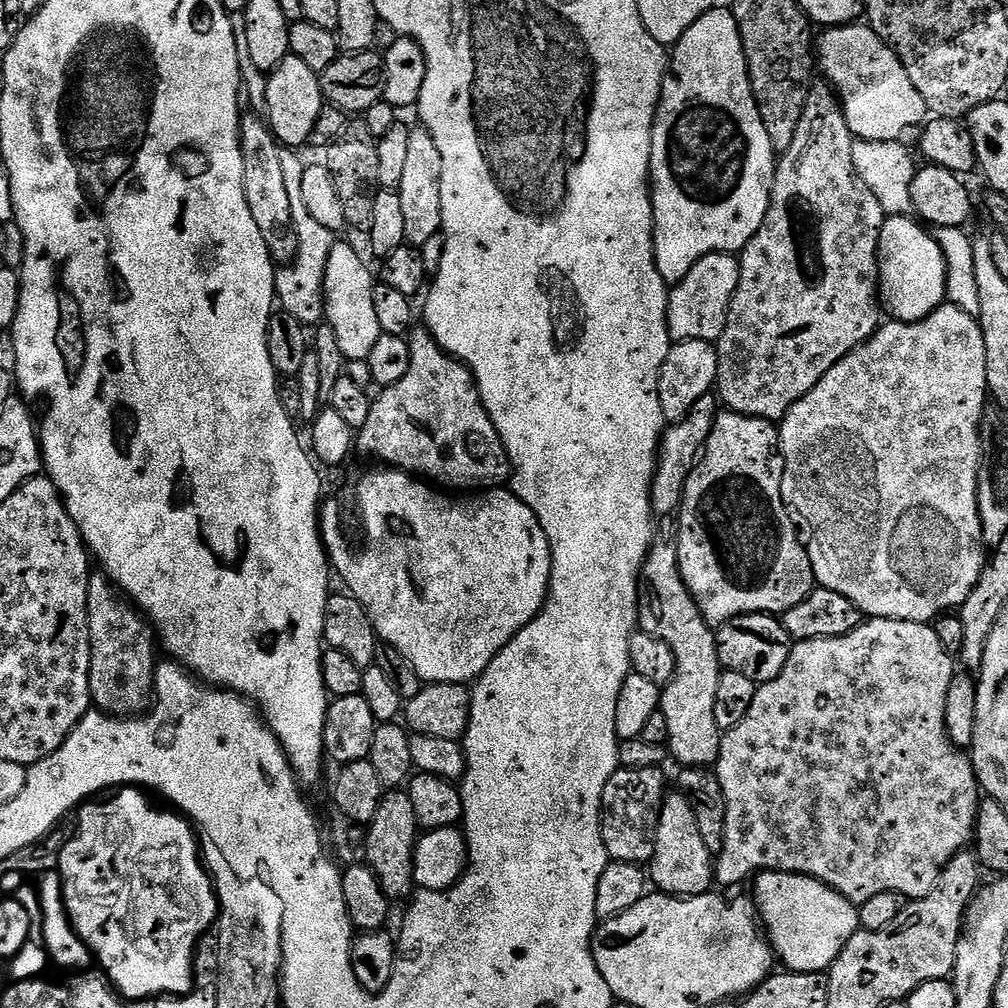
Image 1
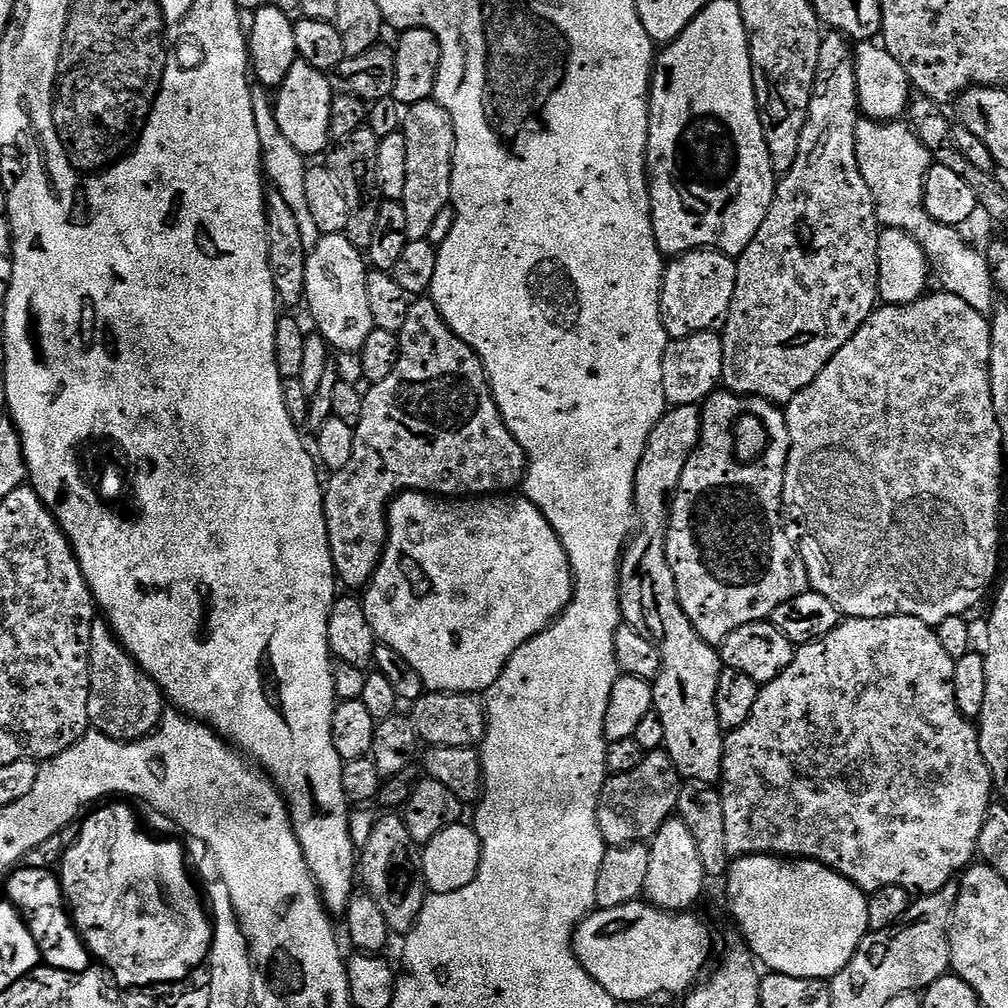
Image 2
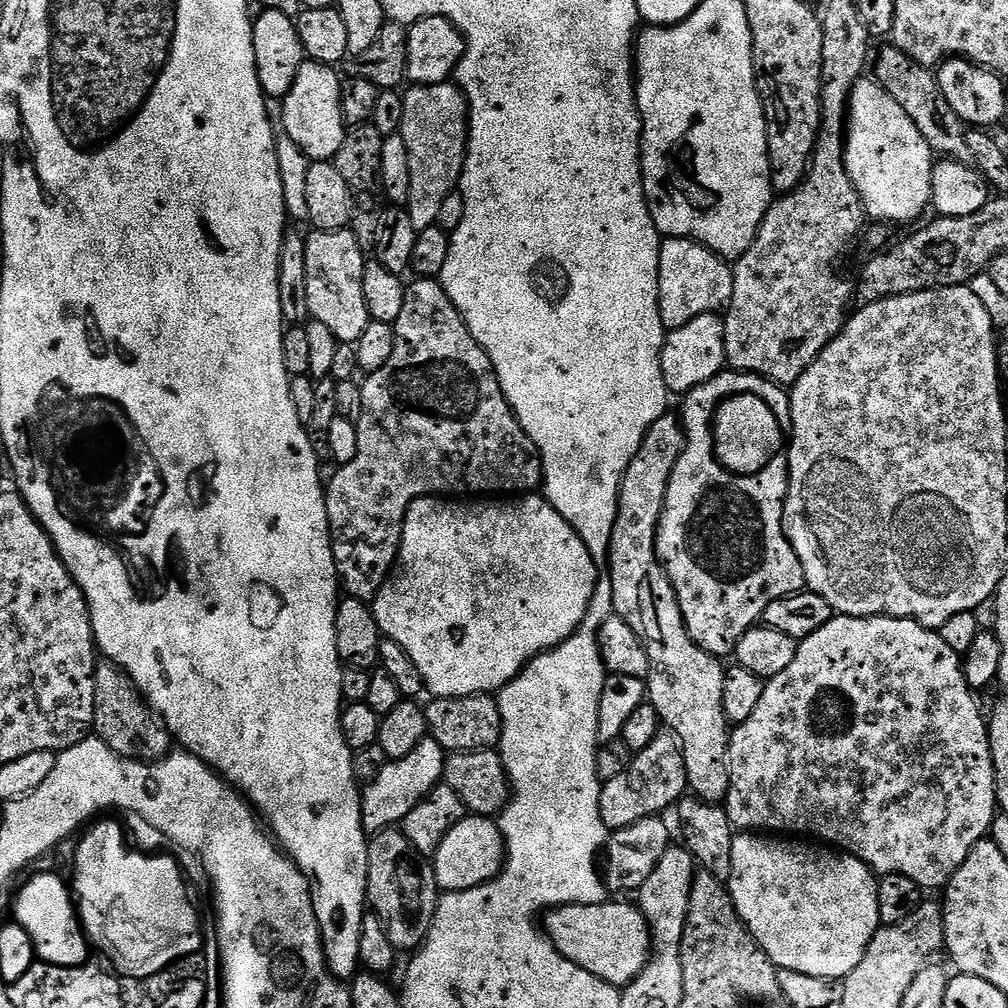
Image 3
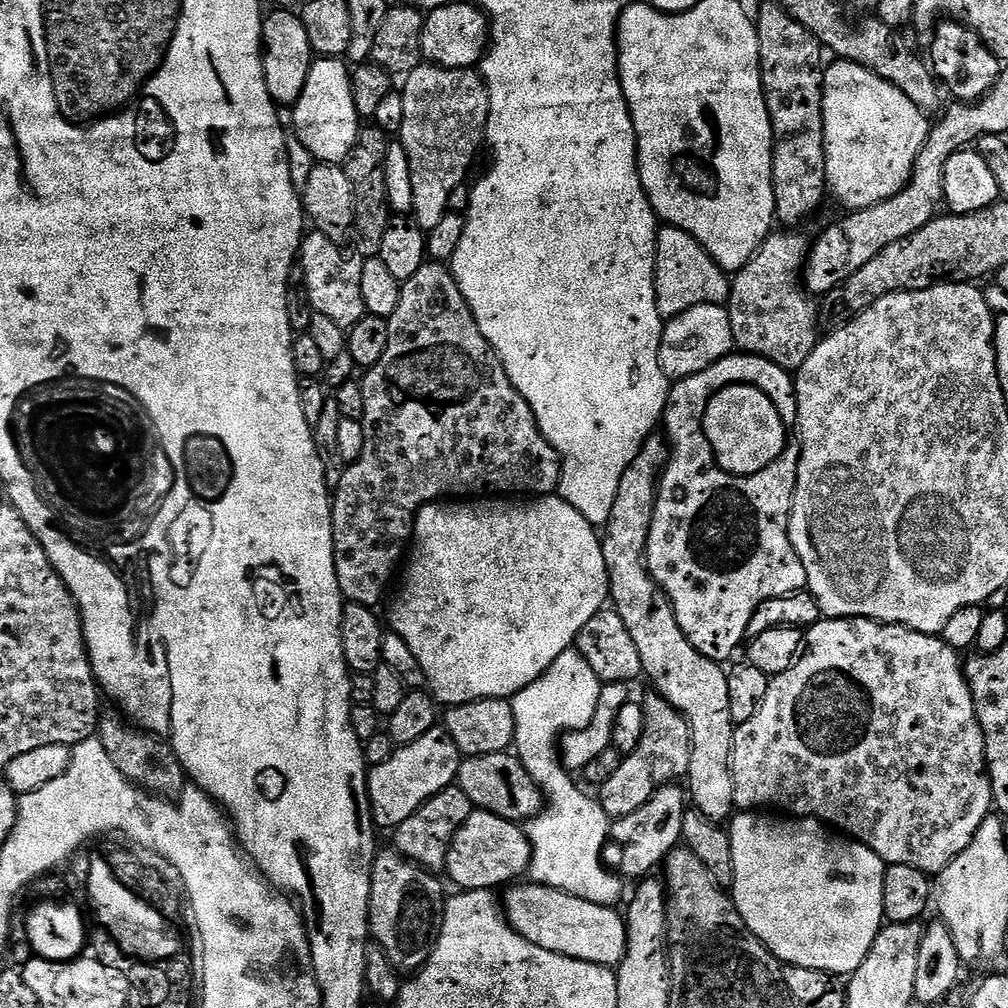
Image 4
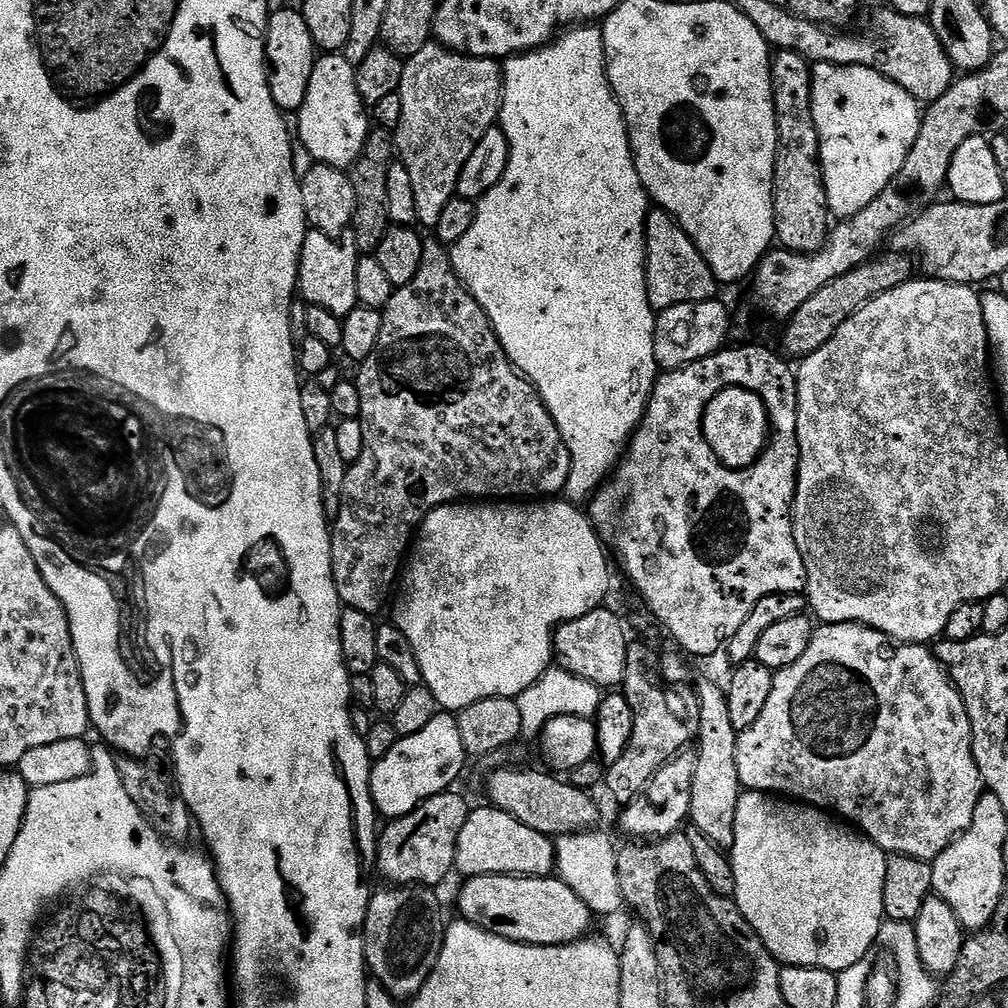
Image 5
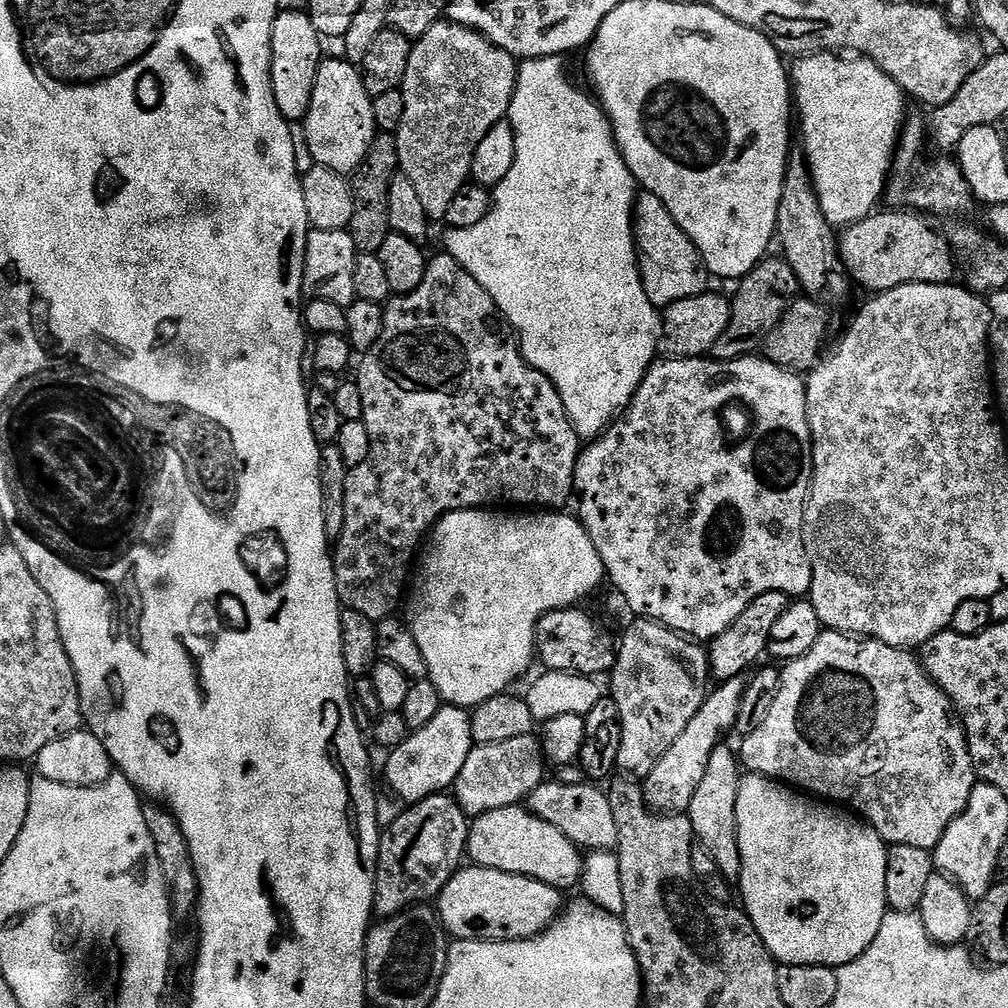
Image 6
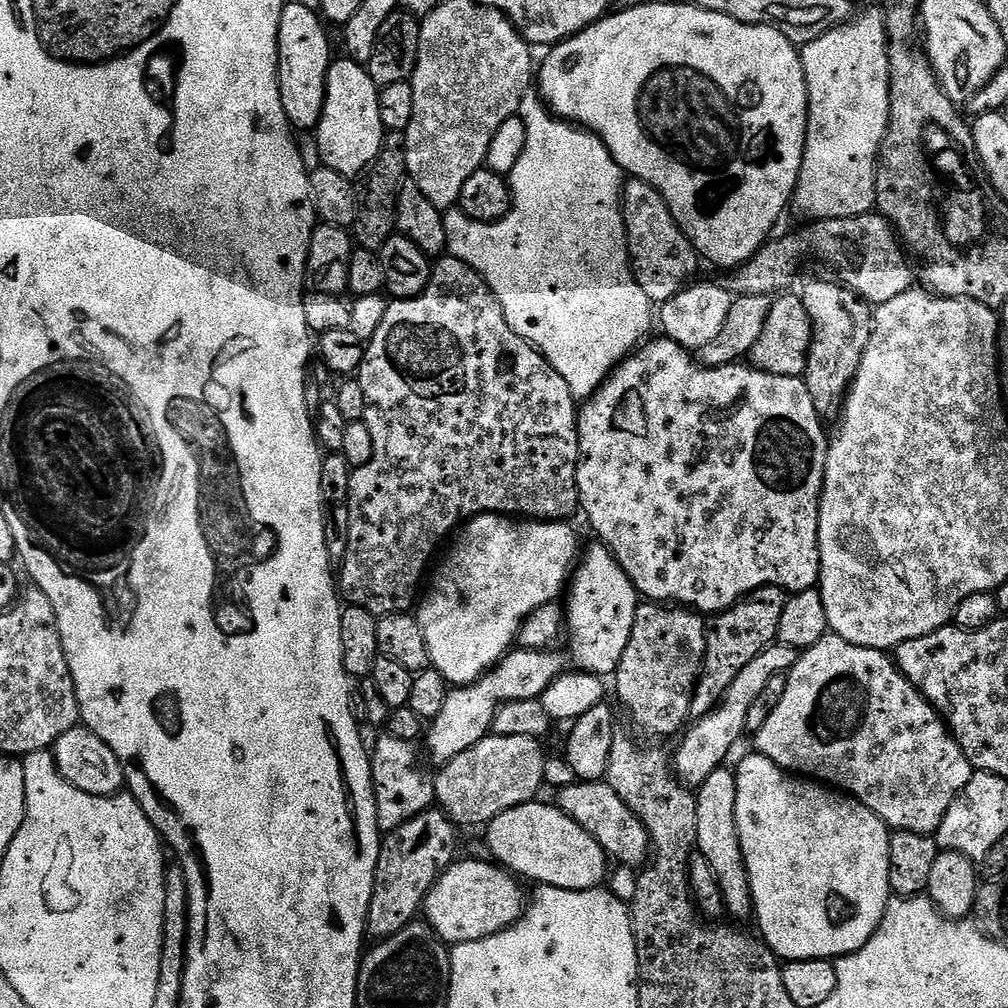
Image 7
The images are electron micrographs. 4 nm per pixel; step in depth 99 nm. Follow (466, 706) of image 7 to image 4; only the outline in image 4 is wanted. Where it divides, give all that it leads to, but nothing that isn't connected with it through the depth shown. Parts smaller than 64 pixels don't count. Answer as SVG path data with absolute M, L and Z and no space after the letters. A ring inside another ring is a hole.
M442 726L431 728L418 742L399 745L386 762L375 765L368 774L368 804L372 808L373 825L380 830L395 830L414 810L434 798L434 794L453 787L461 759L458 746L454 746Z

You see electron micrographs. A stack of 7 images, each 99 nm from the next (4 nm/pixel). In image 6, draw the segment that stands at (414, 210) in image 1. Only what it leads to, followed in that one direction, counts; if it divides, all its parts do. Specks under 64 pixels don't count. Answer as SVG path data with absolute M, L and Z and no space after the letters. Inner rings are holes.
M447 18L430 26L430 30L426 30L426 34L419 36L413 43L402 85L404 113L394 135L400 172L410 178L410 182L414 182L415 192L419 195L429 221L443 222L446 210L450 210L450 202L454 202L456 195L469 183L474 152L481 145L482 138L506 119L516 93L519 73L517 57L487 40L482 33L454 24Z

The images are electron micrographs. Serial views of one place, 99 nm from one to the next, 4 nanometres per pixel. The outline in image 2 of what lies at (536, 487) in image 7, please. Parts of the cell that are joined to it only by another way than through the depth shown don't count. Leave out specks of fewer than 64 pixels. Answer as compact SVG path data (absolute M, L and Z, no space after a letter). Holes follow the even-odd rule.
M416 298L410 303L410 314L406 314L406 326L402 326L399 332L400 353L398 362L394 362L394 370L382 382L371 385L364 392L362 402L362 418L354 430L354 451L350 453L350 462L342 466L342 470L331 473L324 489L324 517L326 518L326 530L330 538L330 550L332 561L336 567L336 579L345 589L363 590L372 580L372 575L378 570L380 559L384 556L384 548L388 545L388 506L402 492L426 492L435 494L441 498L475 498L478 496L491 496L493 494L508 494L519 489L524 483L524 475L528 472L528 456L522 450L520 443L510 434L506 422L496 405L496 399L492 393L492 383L488 381L488 372L477 354L442 318L438 306L430 298Z

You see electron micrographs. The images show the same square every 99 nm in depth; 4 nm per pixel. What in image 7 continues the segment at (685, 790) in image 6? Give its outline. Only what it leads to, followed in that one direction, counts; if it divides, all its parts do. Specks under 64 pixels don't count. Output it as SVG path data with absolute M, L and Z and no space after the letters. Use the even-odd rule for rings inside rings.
M774 642L738 673L738 678L730 682L730 690L726 690L726 694L720 699L719 706L710 715L697 719L696 725L693 723L683 733L676 756L674 752L674 771L681 785L695 790L702 782L706 782L706 778L710 778L710 774L714 774L714 770L722 767L727 761L724 759L731 754L732 747L748 732L746 713L750 710L750 705L762 695L762 690L772 676L783 676L791 672L801 655L801 649Z

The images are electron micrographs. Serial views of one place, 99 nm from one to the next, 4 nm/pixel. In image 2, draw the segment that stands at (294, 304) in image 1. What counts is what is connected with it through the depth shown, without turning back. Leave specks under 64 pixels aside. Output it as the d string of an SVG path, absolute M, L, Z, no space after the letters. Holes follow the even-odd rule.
M251 83L251 106L254 109L255 129L258 132L261 160L264 164L264 172L267 181L271 184L273 191L284 198L297 219L298 230L301 231L303 245L311 250L320 240L322 233L315 225L315 219L310 215L310 206L306 201L306 176L308 167L305 157L294 149L287 141L286 136L278 127L275 107L271 100L269 91L257 83Z

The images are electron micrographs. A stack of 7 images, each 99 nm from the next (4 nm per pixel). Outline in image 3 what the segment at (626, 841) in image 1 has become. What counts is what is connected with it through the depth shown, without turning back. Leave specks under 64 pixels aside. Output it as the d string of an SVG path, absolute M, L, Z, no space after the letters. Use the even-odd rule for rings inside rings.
M662 730L646 750L633 755L629 768L603 781L600 789L602 822L609 830L634 826L634 822L642 822L642 818L664 814L671 804L672 807L679 805L688 791L684 749L673 732Z

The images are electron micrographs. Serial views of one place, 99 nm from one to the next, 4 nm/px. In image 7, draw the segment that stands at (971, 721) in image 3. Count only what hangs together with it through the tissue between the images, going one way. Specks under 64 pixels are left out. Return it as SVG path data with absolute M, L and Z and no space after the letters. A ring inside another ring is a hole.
M829 634L822 637L814 647L807 649L801 655L800 660L792 667L792 671L787 673L787 678L786 694L782 694L782 702L778 702L778 706L774 706L774 714L770 714L770 718L766 718L766 726L762 726L762 730L754 733L755 751L761 756L770 758L770 762L774 762L786 772L811 778L813 781L831 786L833 789L851 796L859 804L866 806L874 814L878 814L878 818L882 818L882 822L887 824L889 829L913 832L923 836L935 834L938 826L942 826L942 818L946 818L946 810L950 810L950 802L954 802L954 798L958 798L958 794L964 789L966 782L970 782L974 769L964 751L958 746L958 742L949 732L947 723L936 711L936 707L900 673L895 659L887 651L854 646L841 636Z

